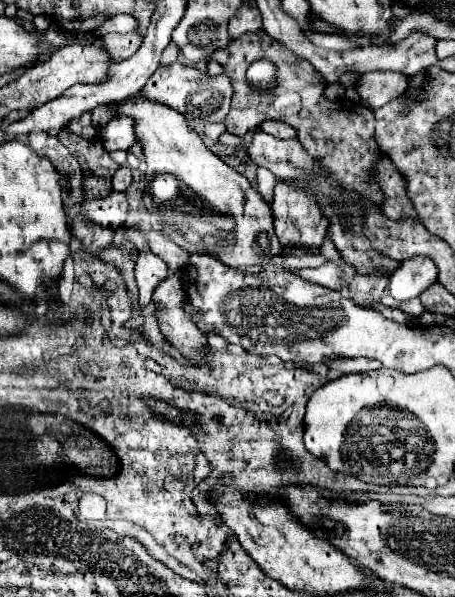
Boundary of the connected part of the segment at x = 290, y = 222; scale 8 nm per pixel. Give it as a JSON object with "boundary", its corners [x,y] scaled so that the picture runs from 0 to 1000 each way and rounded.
{"boundary":[[[613,303],[600,320],[600,340],[596,340],[596,360],[600,360],[600,380],[604,394],[622,410],[648,410],[648,414],[701,414],[710,400],[719,397],[723,370],[705,360],[705,350],[697,337],[675,323],[657,320],[626,303]]]}

